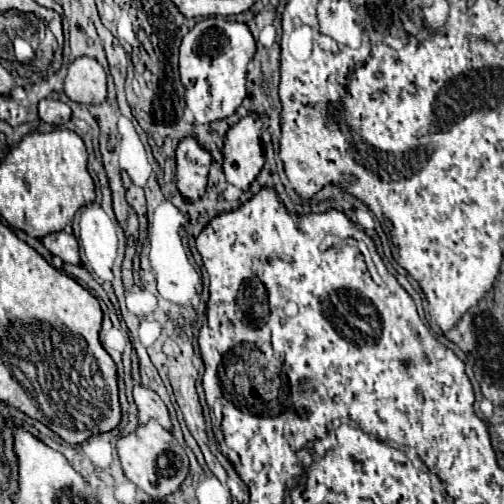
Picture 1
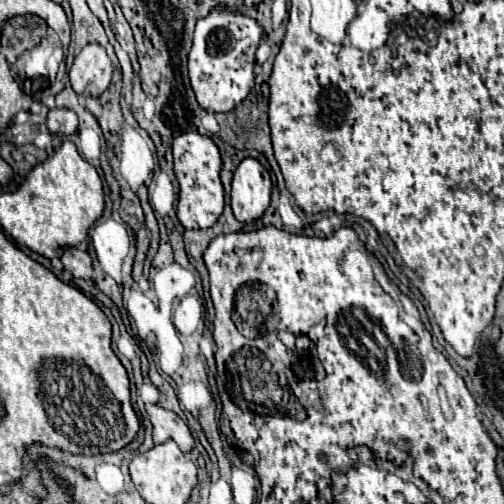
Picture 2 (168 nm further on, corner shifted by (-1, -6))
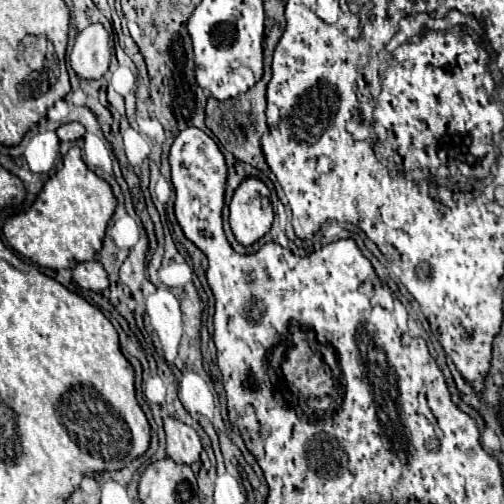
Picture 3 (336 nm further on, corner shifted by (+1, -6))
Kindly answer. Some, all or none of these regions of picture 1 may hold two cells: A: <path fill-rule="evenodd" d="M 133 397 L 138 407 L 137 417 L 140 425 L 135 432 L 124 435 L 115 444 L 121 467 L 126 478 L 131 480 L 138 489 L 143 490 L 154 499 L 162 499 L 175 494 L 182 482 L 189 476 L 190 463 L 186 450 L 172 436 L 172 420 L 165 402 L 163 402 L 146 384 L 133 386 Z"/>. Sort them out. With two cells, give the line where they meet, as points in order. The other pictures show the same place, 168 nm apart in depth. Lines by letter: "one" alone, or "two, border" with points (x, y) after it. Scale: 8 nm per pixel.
A: two, border (140, 425), (145, 424), (150, 419), (155, 419), (170, 432)

